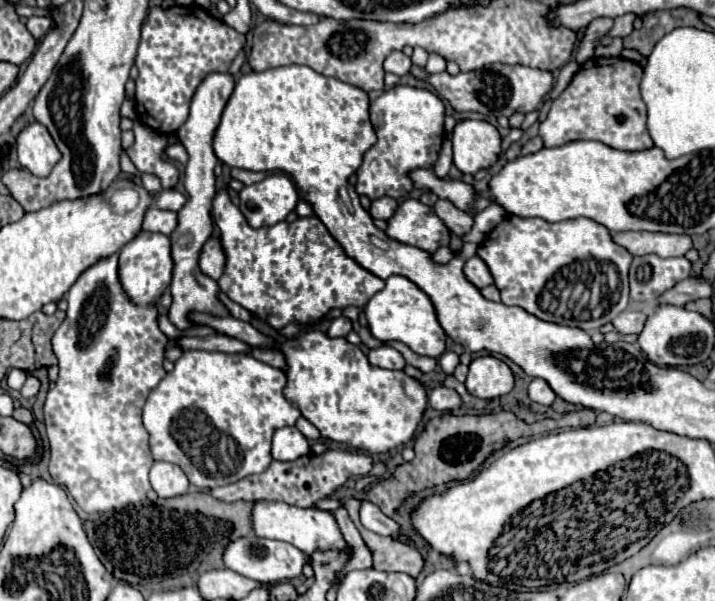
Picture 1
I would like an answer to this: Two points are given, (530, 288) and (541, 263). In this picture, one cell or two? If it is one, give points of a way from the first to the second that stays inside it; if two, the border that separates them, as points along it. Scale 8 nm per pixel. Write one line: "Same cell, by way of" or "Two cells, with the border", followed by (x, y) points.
Same cell, by way of (533, 282)

